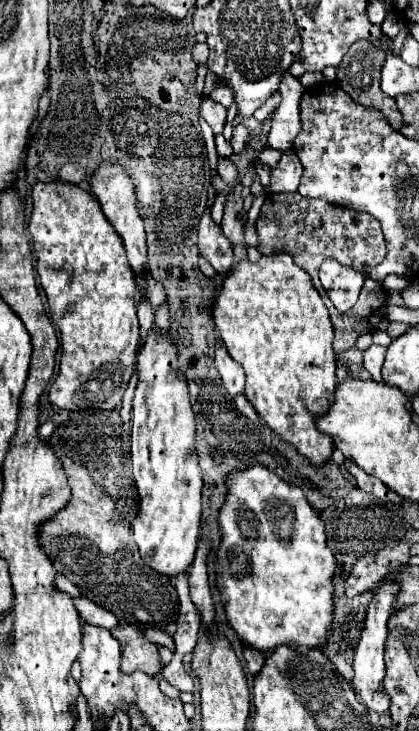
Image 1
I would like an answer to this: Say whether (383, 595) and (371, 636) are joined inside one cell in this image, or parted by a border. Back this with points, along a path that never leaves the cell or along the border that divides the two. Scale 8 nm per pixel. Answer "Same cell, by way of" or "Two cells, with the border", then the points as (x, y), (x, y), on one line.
Same cell, by way of (376, 633)

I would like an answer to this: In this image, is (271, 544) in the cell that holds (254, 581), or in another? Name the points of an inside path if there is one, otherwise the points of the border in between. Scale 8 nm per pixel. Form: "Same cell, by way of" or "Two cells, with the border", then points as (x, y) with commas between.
Same cell, by way of (260, 569)

